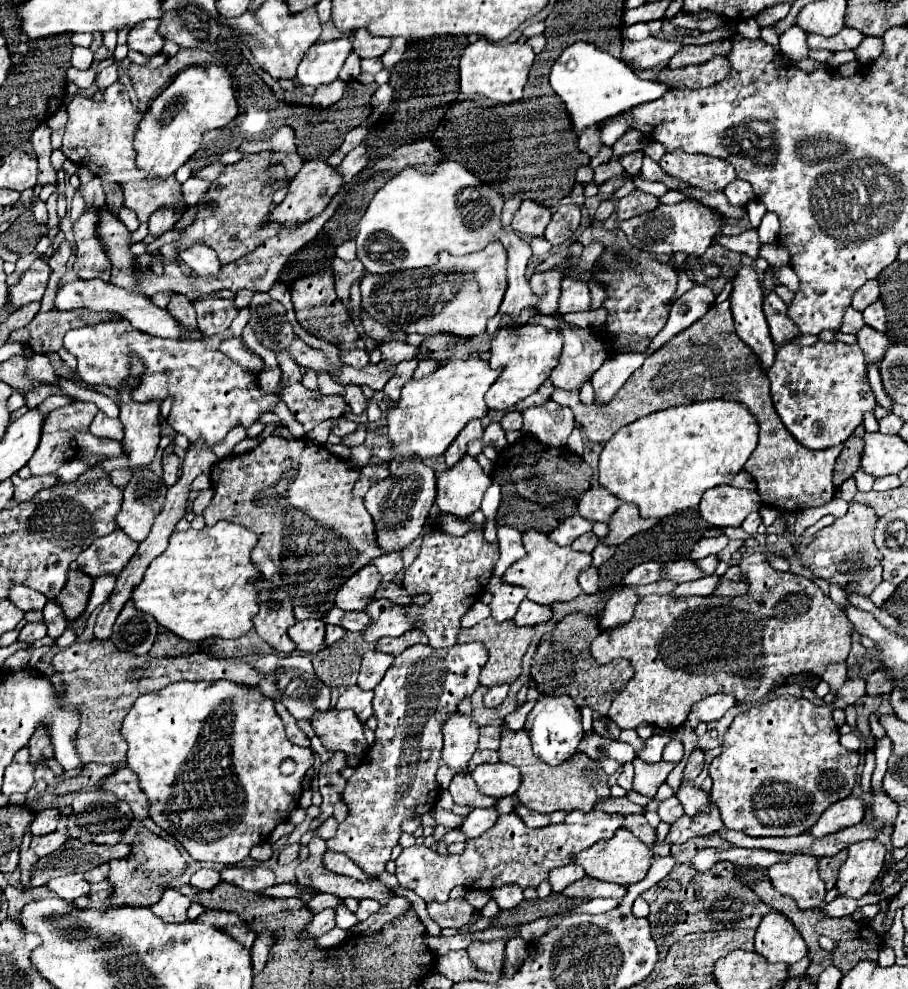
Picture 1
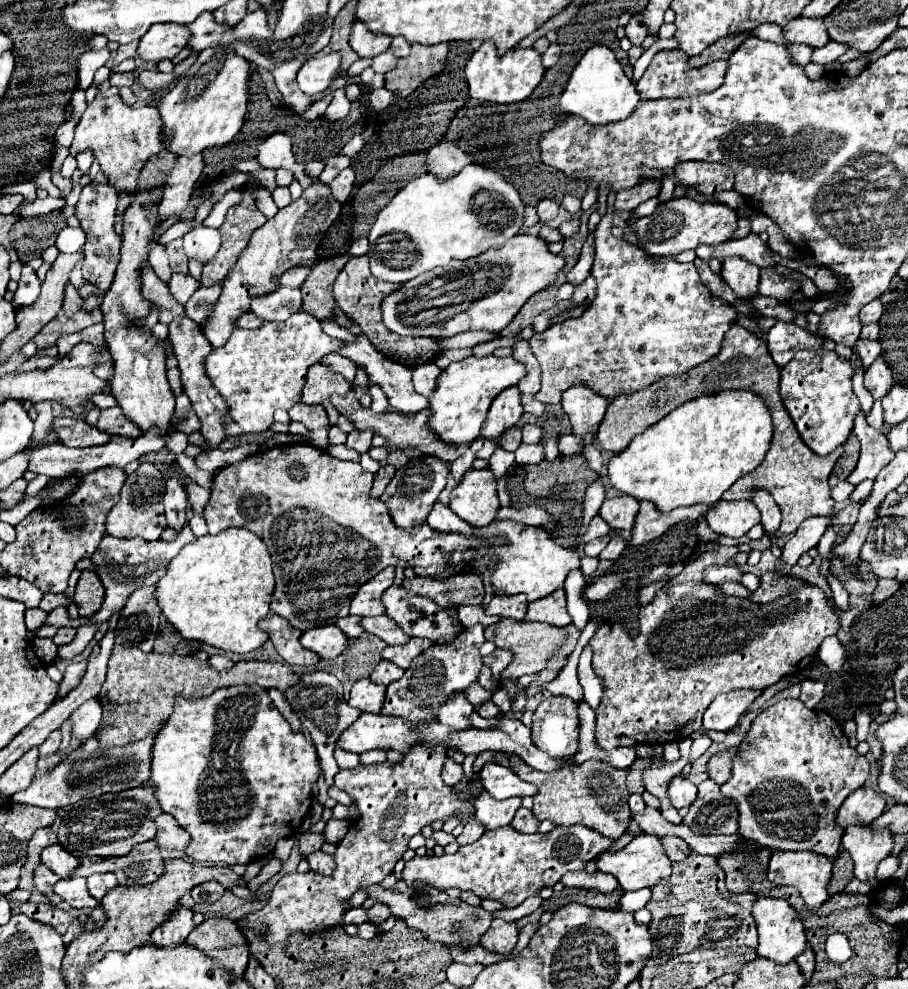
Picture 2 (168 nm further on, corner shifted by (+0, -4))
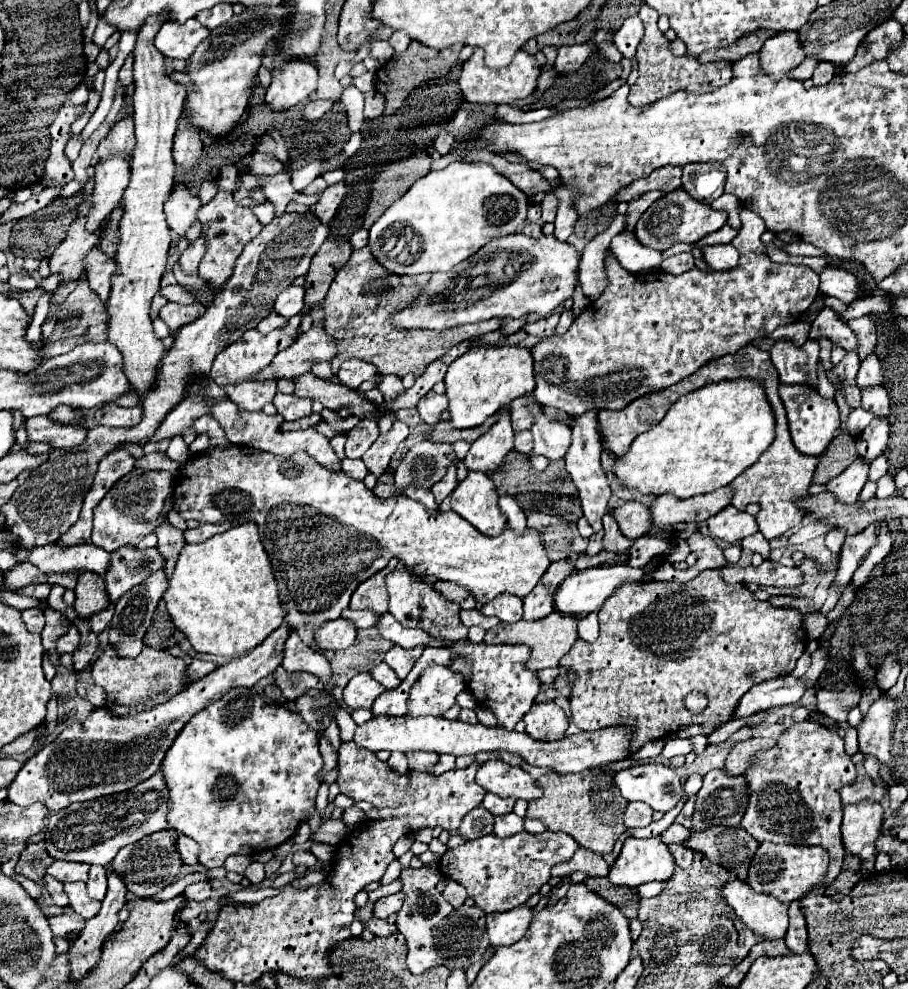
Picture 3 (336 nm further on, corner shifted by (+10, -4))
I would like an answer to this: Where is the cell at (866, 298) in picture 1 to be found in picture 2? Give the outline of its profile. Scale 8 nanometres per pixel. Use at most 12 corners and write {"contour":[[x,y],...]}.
{"contour":[[880,299],[870,301],[860,311],[862,325],[878,323],[882,317]]}

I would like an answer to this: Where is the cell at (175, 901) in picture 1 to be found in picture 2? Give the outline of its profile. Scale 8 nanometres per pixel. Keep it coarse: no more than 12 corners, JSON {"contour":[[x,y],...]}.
{"contour":[[180,907],[154,929],[150,945],[178,947],[196,927]]}

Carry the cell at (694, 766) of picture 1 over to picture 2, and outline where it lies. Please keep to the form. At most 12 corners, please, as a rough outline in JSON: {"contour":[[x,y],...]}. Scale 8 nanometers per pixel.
{"contour":[[738,747],[716,753],[706,771],[718,785],[732,775],[732,759]]}

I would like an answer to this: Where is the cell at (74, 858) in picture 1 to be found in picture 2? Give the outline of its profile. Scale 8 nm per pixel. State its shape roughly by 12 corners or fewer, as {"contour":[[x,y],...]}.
{"contour":[[156,841],[124,857],[84,863],[74,875],[110,871],[120,885],[148,885],[164,871]]}

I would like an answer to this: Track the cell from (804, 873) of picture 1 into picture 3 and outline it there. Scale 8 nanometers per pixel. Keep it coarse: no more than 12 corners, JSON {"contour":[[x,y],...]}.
{"contour":[[760,843],[754,891],[790,903],[822,887],[822,847]]}

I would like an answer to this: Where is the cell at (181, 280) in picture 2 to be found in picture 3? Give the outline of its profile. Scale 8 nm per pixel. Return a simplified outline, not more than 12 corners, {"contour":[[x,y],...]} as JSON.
{"contour":[[198,239],[182,253],[180,267],[184,275],[198,271],[204,241]]}

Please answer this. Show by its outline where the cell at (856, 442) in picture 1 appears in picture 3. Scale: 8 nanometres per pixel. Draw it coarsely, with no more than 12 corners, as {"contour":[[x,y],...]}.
{"contour":[[836,435],[812,483],[828,483],[856,457],[854,437]]}

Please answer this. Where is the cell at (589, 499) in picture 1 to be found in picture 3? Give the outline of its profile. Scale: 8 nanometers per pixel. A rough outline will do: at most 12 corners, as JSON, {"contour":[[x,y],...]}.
{"contour":[[638,501],[610,509],[622,535],[642,537],[650,529],[646,505]]}

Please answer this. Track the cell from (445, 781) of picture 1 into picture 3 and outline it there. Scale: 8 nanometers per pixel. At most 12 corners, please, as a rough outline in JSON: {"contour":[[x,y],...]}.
{"contour":[[486,793],[484,805],[494,817],[510,813],[516,799]]}

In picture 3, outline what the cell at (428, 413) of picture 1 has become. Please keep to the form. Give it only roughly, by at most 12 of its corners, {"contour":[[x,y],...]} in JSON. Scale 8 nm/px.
{"contour":[[470,349],[444,383],[450,425],[478,427],[534,389],[530,349]]}

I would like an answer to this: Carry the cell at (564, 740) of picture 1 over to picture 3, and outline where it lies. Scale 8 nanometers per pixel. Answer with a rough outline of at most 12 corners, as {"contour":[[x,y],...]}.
{"contour":[[534,703],[524,723],[536,741],[560,741],[568,717],[556,703]]}

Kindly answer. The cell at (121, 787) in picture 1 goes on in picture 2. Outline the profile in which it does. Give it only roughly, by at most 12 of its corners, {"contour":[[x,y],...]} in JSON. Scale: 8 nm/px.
{"contour":[[172,815],[158,817],[156,841],[162,849],[186,851],[186,833]]}

